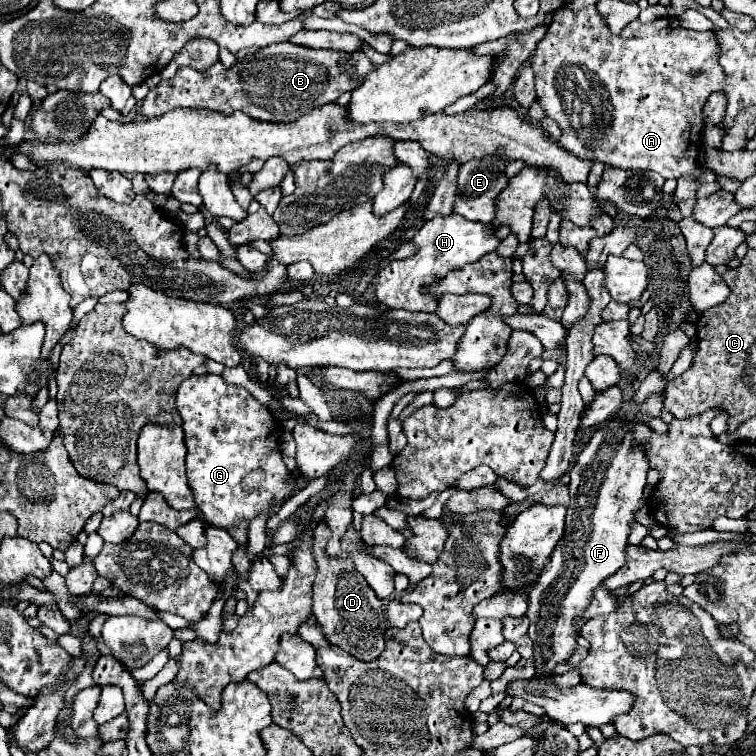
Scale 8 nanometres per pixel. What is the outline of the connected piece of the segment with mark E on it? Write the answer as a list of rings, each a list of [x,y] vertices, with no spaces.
[[[485,157],[461,165],[453,213],[463,215],[469,221],[491,223],[495,217],[493,201],[507,185],[507,177],[501,173],[501,167],[505,167],[505,163],[507,161],[497,157]]]

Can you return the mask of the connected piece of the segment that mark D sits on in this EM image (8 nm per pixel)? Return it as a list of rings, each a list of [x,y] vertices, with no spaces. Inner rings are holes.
[[[323,523],[315,529],[313,555],[319,573],[313,581],[311,615],[315,617],[317,625],[321,627],[325,639],[331,645],[345,649],[345,653],[349,653],[359,661],[375,661],[385,649],[387,617],[385,617],[383,601],[379,601],[373,589],[367,585],[367,581],[363,581],[363,577],[357,571],[353,571],[351,559],[333,559],[323,553],[329,535],[331,533]]]

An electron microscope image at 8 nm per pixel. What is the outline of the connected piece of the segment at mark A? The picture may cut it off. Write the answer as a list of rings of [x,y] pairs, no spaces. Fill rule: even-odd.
[[[563,7],[563,9],[557,9],[553,13],[553,21],[551,21],[551,27],[547,31],[547,35],[543,37],[543,41],[539,41],[533,57],[531,57],[531,69],[535,73],[535,91],[537,91],[537,101],[539,105],[545,109],[547,117],[555,119],[563,131],[561,135],[561,141],[559,145],[565,147],[567,151],[571,151],[573,155],[577,157],[583,157],[583,159],[589,159],[589,161],[601,161],[605,165],[611,165],[611,167],[619,167],[619,169],[645,169],[645,171],[655,171],[659,173],[661,177],[665,179],[679,179],[683,175],[687,177],[697,177],[699,179],[699,187],[697,187],[697,199],[699,197],[707,197],[715,191],[721,191],[721,185],[717,183],[717,173],[711,171],[711,169],[705,169],[703,165],[699,165],[699,151],[701,151],[701,129],[703,129],[703,105],[707,101],[707,97],[713,93],[713,91],[719,91],[723,89],[723,69],[719,67],[719,45],[717,45],[717,39],[711,31],[705,31],[705,33],[699,33],[699,31],[689,31],[685,27],[681,27],[679,19],[677,17],[665,17],[665,19],[657,19],[653,23],[641,23],[639,19],[627,23],[619,35],[613,35],[605,23],[605,19],[601,17],[601,13],[597,11],[597,7],[585,7],[581,11],[573,11],[569,7]],[[691,71],[701,71],[699,77],[691,77]]]

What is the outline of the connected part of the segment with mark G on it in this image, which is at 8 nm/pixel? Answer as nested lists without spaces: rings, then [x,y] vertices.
[[[193,375],[177,391],[177,411],[183,419],[187,445],[187,485],[193,491],[195,503],[207,523],[229,529],[237,521],[251,521],[263,509],[279,509],[281,503],[295,491],[289,469],[283,465],[279,451],[281,427],[271,411],[261,405],[247,389],[229,385],[221,375]]]

